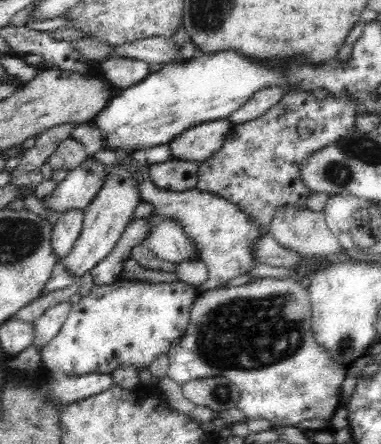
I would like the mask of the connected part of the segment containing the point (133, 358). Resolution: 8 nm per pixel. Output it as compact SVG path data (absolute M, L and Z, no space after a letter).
M117 279L110 285L95 285L88 295L71 305L62 329L39 353L43 368L55 379L94 372L111 374L124 365L132 365L139 371L148 369L152 361L167 356L174 341L184 336L197 296L196 286L180 281L150 283Z

